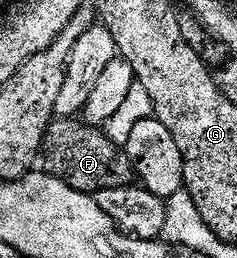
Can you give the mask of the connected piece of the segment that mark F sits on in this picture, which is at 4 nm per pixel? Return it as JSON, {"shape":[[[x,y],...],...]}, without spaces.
{"shape":[[[56,117],[48,125],[40,152],[40,167],[80,193],[95,196],[98,191],[131,186],[136,176],[125,150],[105,130],[78,117]]]}

